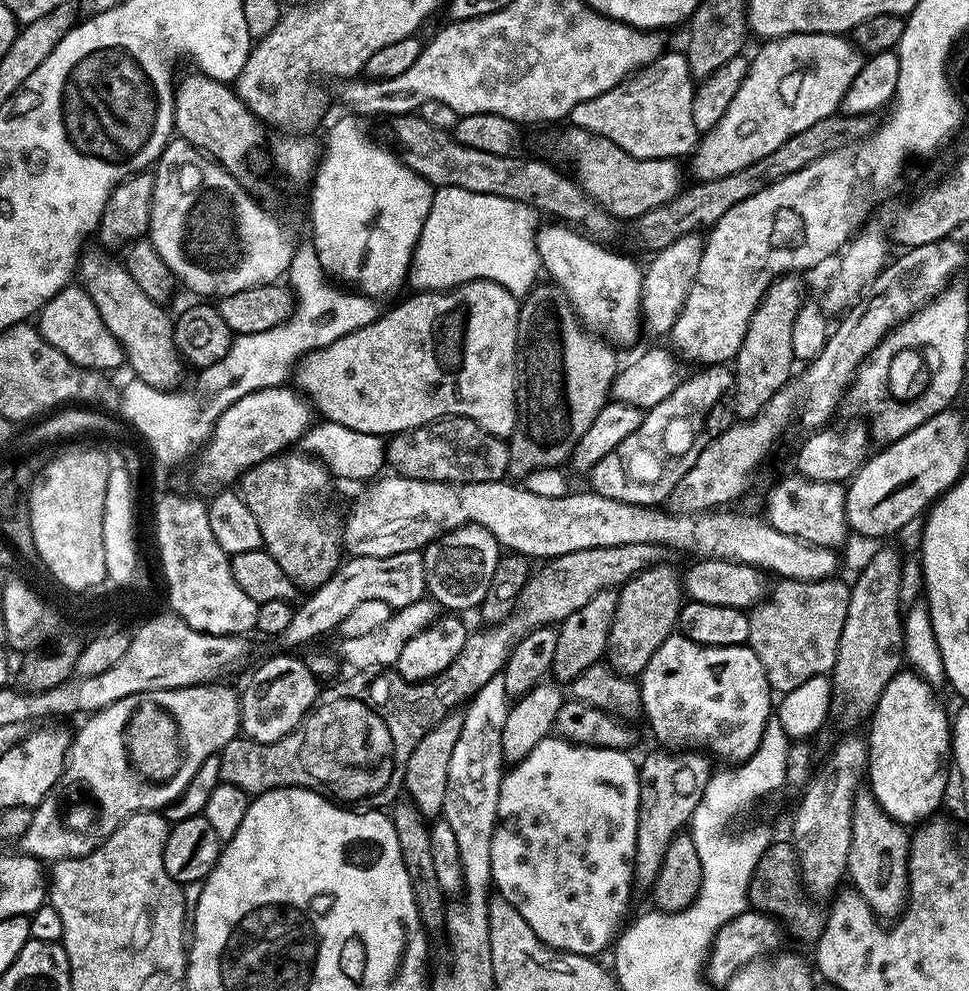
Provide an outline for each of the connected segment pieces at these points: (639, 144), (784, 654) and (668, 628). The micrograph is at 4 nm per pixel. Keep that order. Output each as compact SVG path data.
M668 50L654 63L633 72L604 94L578 102L570 120L575 127L610 138L614 146L622 146L622 150L634 158L670 160L687 157L698 143L691 110L693 91L694 77L687 55L683 51Z
M840 578L827 580L786 580L771 589L770 595L761 600L755 608L748 612L750 634L747 647L758 654L762 666L766 670L768 685L773 693L783 694L794 690L794 686L802 686L806 678L828 676L834 662L838 658L838 642L842 638L842 626L846 622L846 610L850 602L850 588Z
M657 562L647 572L637 572L619 589L606 653L606 663L619 676L639 677L650 658L654 658L654 650L677 631L682 607L682 576L664 563Z

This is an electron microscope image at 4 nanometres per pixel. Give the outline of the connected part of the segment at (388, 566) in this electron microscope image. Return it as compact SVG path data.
M403 552L402 554L390 554L386 558L370 558L369 556L353 556L351 558L345 559L343 563L341 563L340 569L336 571L334 575L326 583L322 585L322 587L315 589L311 593L312 596L308 601L305 602L301 608L297 607L295 611L292 613L292 617L290 618L290 626L286 626L286 630L282 630L282 634L278 637L278 644L281 644L281 649L284 650L296 650L296 647L299 644L306 644L310 640L316 640L319 636L324 636L327 632L335 633L337 629L339 629L340 623L342 622L342 618L346 618L354 611L361 602L371 602L372 599L376 599L377 602L386 602L389 606L393 608L393 610L398 608L405 608L408 604L413 604L414 602L418 602L419 600L425 599L426 596L426 570L424 569L424 557L420 552Z

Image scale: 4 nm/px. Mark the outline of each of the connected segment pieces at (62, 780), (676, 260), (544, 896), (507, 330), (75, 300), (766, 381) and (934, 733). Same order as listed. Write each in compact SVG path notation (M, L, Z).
M206 682L191 684L189 688L163 688L162 690L130 694L110 706L101 708L99 712L91 713L85 719L88 721L81 726L80 733L71 737L68 745L68 758L64 761L64 773L60 775L58 782L54 782L50 794L46 794L43 802L36 805L30 822L30 830L26 830L26 834L18 841L19 851L28 856L34 856L41 862L55 862L68 860L72 856L85 856L94 851L99 844L108 840L110 834L114 834L114 830L118 830L120 823L128 816L132 816L136 812L163 810L169 804L174 803L182 794L182 790L186 790L186 786L190 786L190 778L194 778L194 774L198 774L198 766L202 766L202 762L206 762L206 758L217 755L228 743L241 735L240 698L237 689L234 690L227 688L224 684L216 683L220 682Z
M691 234L682 236L670 242L662 251L655 253L652 260L643 269L644 273L644 293L640 299L640 311L642 313L642 324L658 335L667 337L672 331L675 319L686 302L688 291L698 274L700 254L704 249L705 241L699 235Z
M553 734L542 738L524 760L511 765L500 781L498 794L498 814L494 826L494 838L490 842L490 866L495 891L509 900L518 913L526 920L527 925L542 942L558 951L573 952L589 957L599 957L604 947L615 941L622 925L624 915L628 912L628 903L632 900L634 889L634 850L638 846L638 798L640 797L640 769L637 761L628 757L627 751L618 748L595 748L571 744L568 740Z
M471 280L459 284L457 288L450 288L443 292L413 291L409 300L393 306L389 312L381 311L376 321L370 326L362 326L325 348L308 352L295 366L294 384L297 389L310 401L311 407L320 412L325 421L349 428L362 434L391 437L398 432L411 432L412 429L423 424L433 424L445 416L465 416L478 426L482 426L490 434L501 438L511 436L516 421L516 331L518 330L518 314L520 300L510 290L498 286L498 282L489 280Z
M69 286L50 298L50 302L38 313L38 327L42 338L46 338L54 350L62 350L62 354L78 366L104 374L107 368L125 363L124 347L114 338L114 334L110 334L110 330L106 330L102 314L98 314L98 306L94 306L83 287Z
M785 274L777 277L764 292L746 327L745 338L734 359L736 381L730 397L731 407L740 420L753 420L794 376L794 318L806 302L804 284L799 275Z
M901 670L882 690L880 700L871 713L872 733L866 736L868 766L866 784L874 798L899 824L916 826L929 819L944 800L944 756L950 752L950 716L944 713L937 693L921 676L911 670Z

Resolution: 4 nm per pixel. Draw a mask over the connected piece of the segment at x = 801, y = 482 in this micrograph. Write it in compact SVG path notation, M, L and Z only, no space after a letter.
M790 474L773 486L768 496L766 519L782 534L797 536L808 544L824 544L830 549L839 549L839 544L850 536L845 491L843 483L805 480L800 475Z

